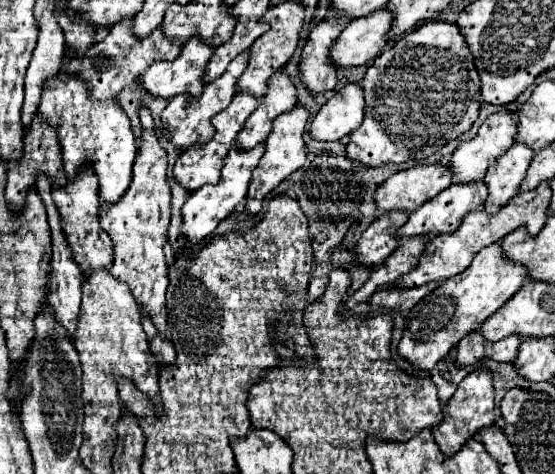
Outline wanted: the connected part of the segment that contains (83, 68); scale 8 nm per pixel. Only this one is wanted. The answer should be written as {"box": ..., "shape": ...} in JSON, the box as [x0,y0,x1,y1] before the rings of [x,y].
{"box":[63,17,185,99],"shape":[[[125,17],[123,21],[113,25],[109,35],[103,41],[95,43],[93,49],[85,53],[81,61],[71,61],[69,65],[63,67],[63,71],[79,73],[85,79],[93,99],[105,99],[105,97],[119,95],[119,91],[123,91],[135,77],[139,77],[153,61],[159,61],[159,59],[173,61],[185,45],[179,37],[169,39],[161,27],[157,27],[149,37],[137,37],[131,25],[133,25],[133,17]]]}

